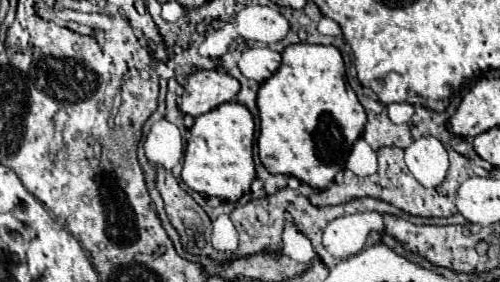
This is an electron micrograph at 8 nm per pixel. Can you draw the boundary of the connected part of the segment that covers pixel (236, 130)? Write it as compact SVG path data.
M238 101L222 103L220 107L200 115L190 129L190 137L184 153L182 181L206 197L218 197L222 201L238 201L256 177L254 159L254 117Z

